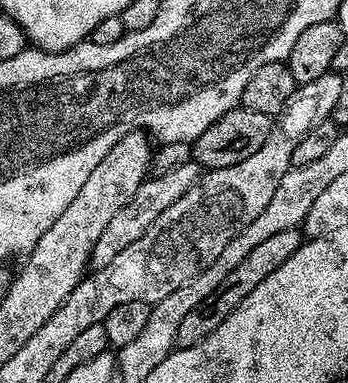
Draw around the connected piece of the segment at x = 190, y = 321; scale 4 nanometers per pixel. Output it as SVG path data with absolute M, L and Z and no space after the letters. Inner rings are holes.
M294 229L278 232L266 239L263 244L256 245L239 262L238 268L234 268L234 272L230 272L230 276L226 276L226 280L215 283L212 286L213 290L204 294L204 302L198 304L198 308L194 308L194 312L190 312L183 318L176 333L175 349L190 348L194 344L206 340L206 336L210 336L210 332L214 332L214 328L218 328L218 324L222 324L222 320L226 320L226 316L230 316L230 312L234 312L234 308L238 308L238 304L242 304L242 300L246 300L246 296L250 296L250 292L254 292L254 288L258 288L258 284L262 284L262 280L266 280L266 276L270 276L270 272L275 272L278 264L286 264L286 260L290 260L290 256L294 256L294 252L298 252L301 244L301 231Z

